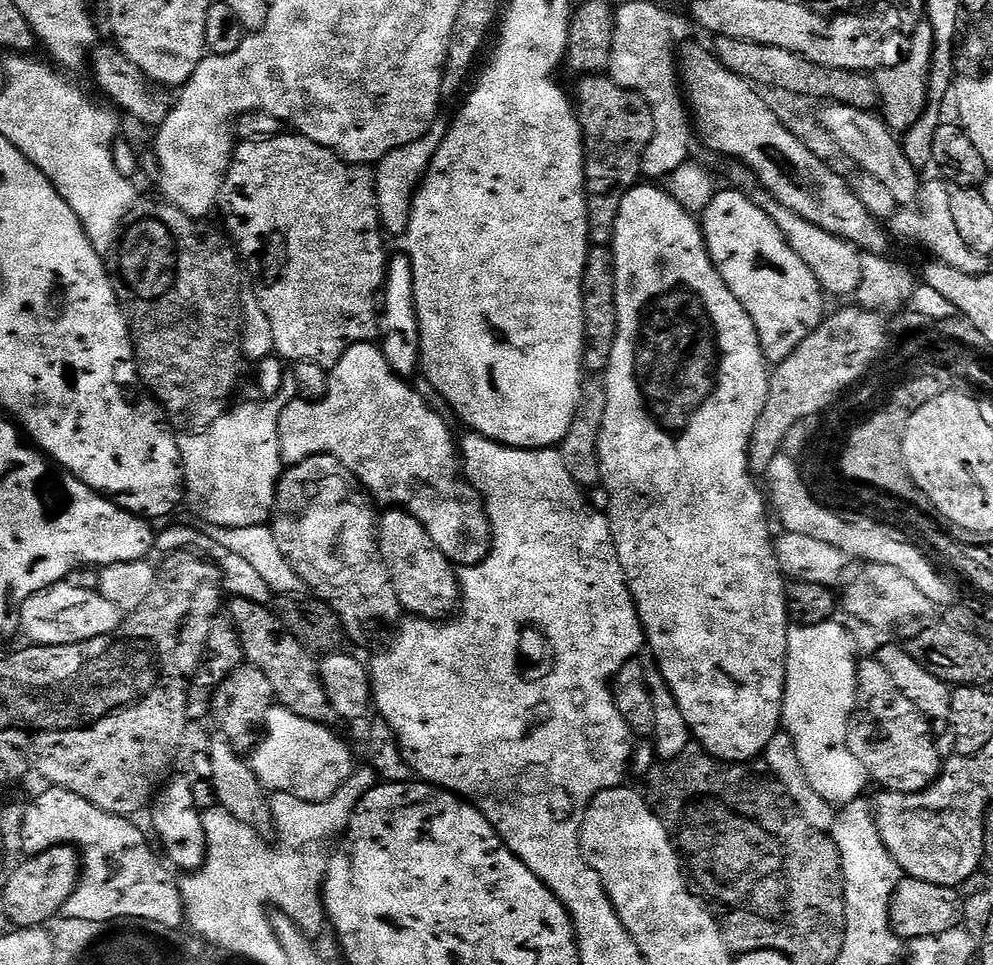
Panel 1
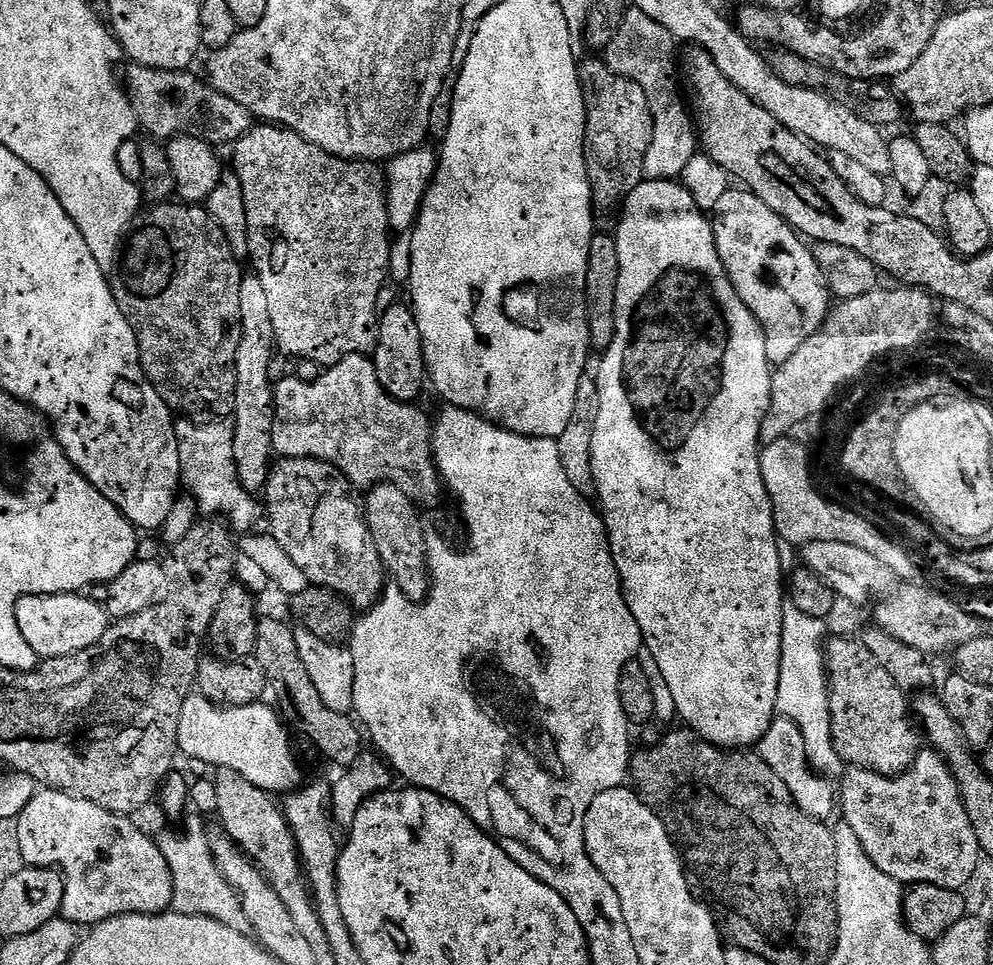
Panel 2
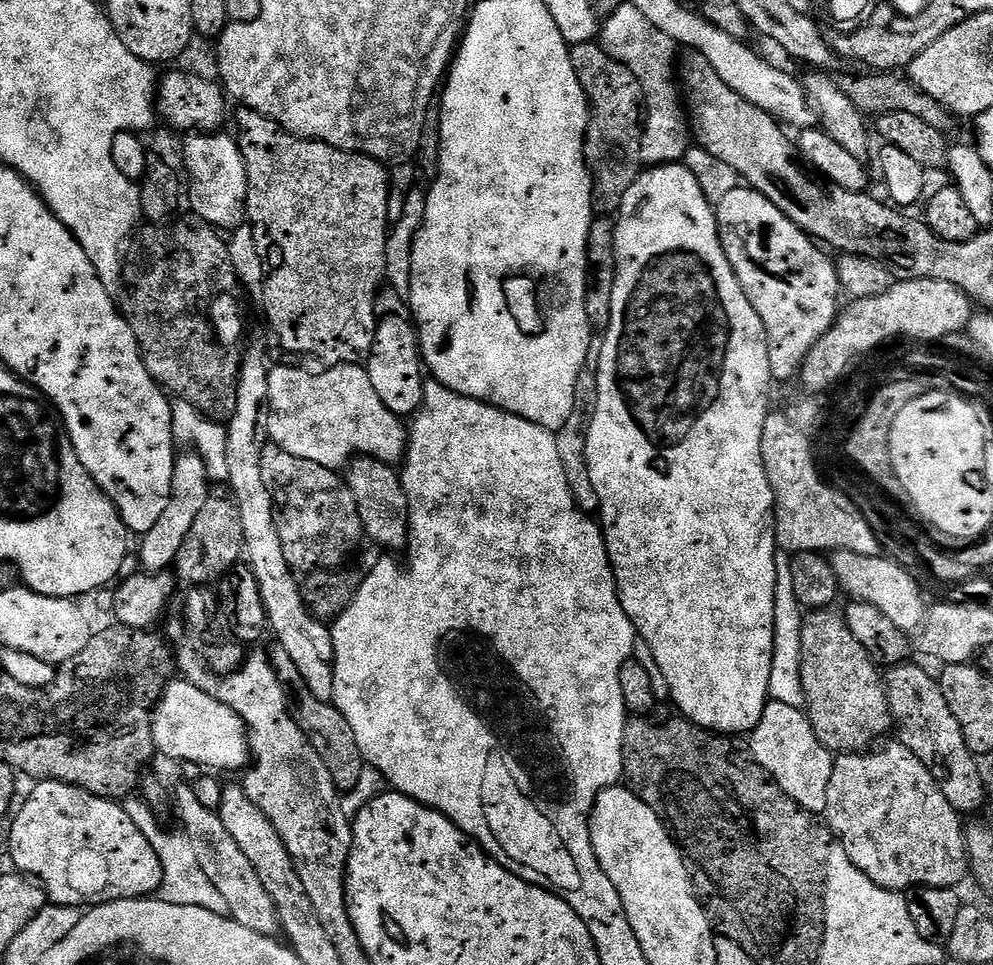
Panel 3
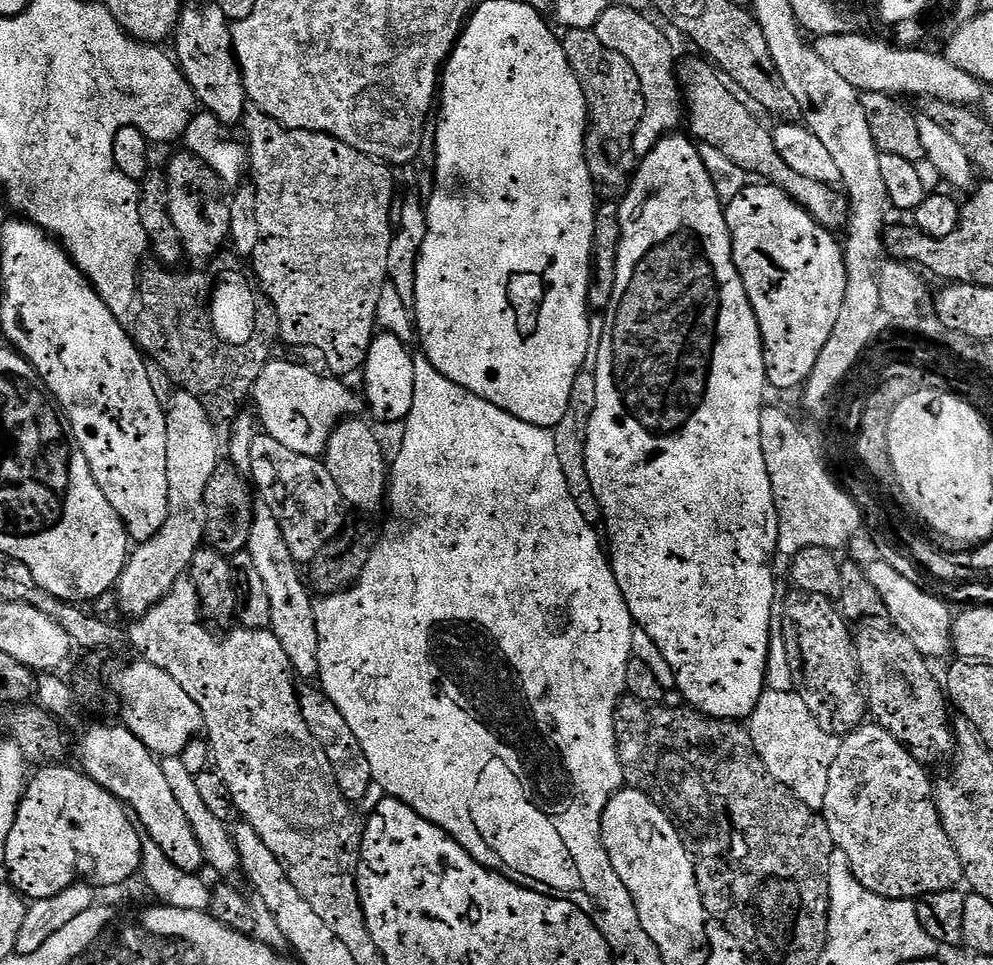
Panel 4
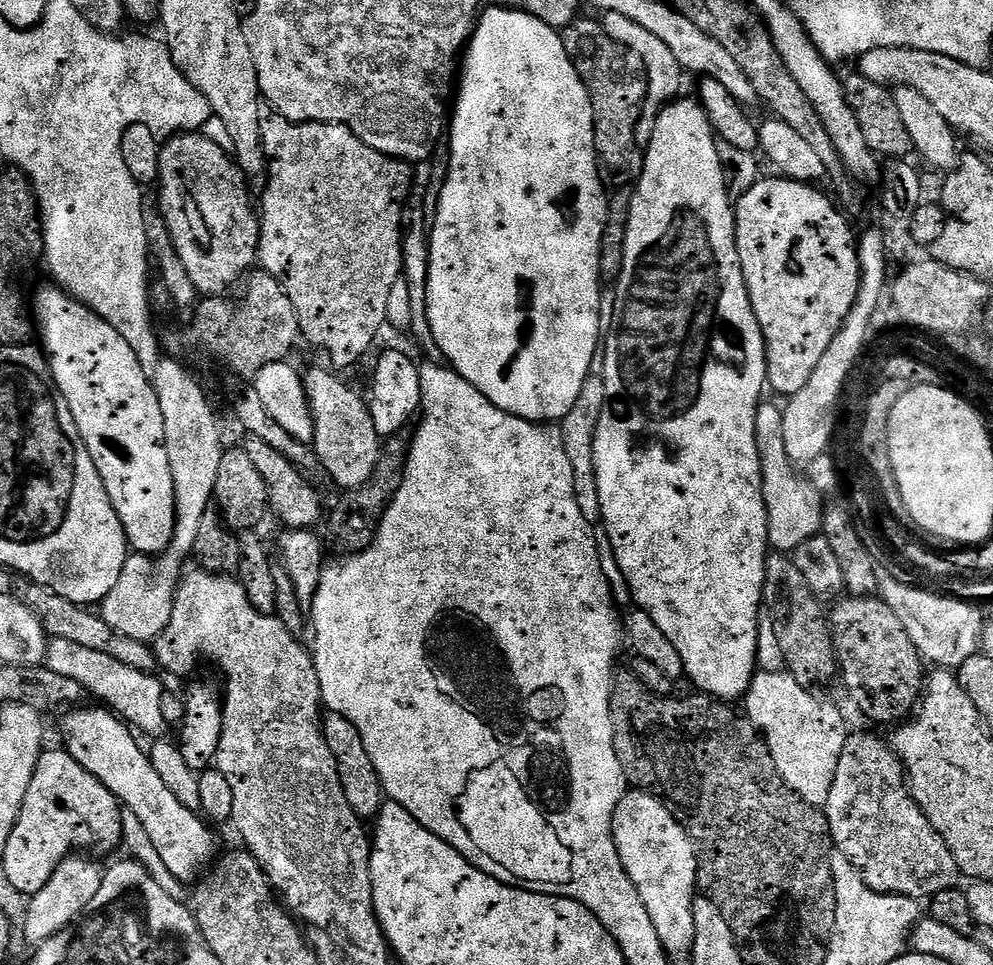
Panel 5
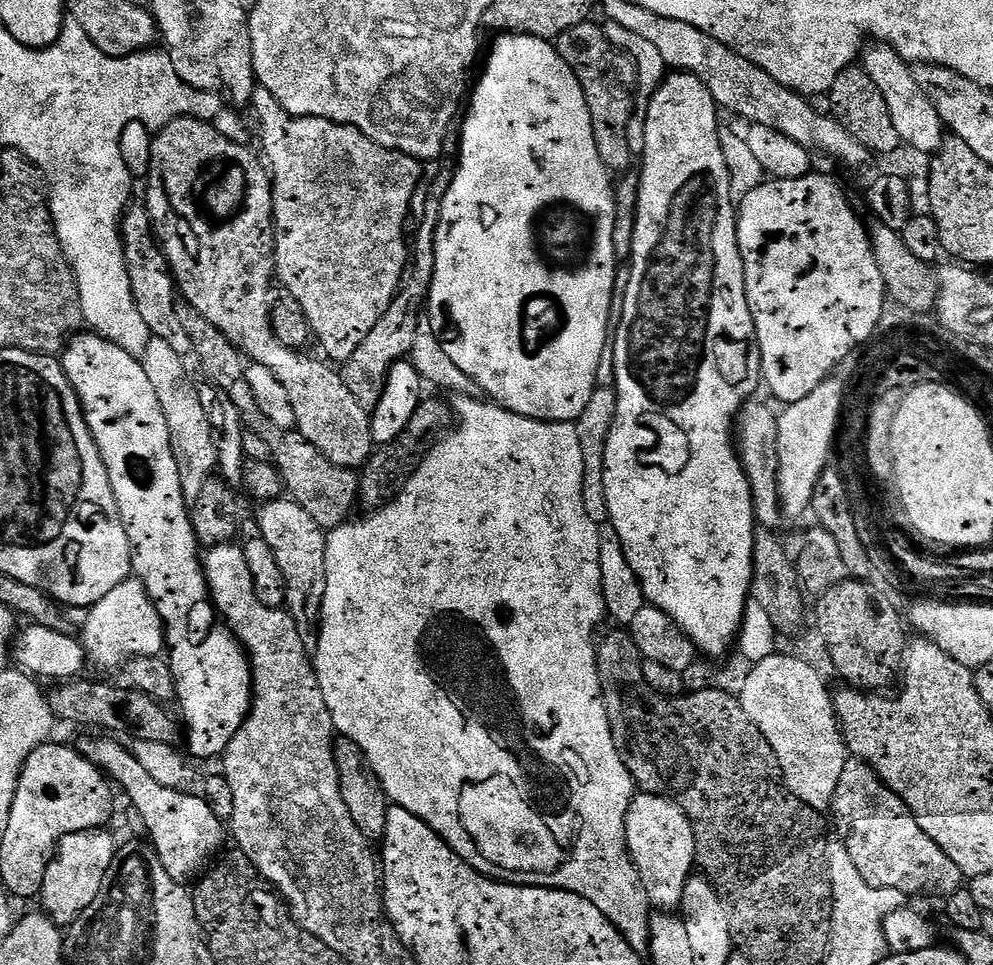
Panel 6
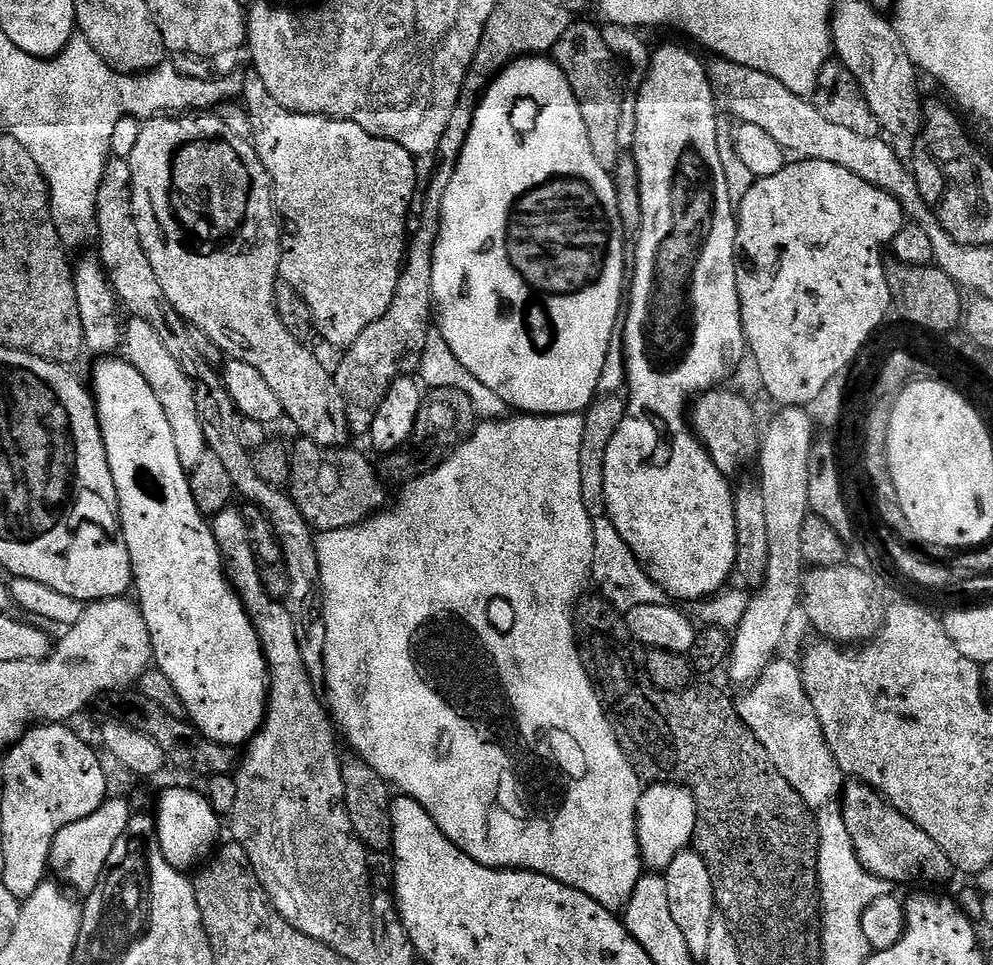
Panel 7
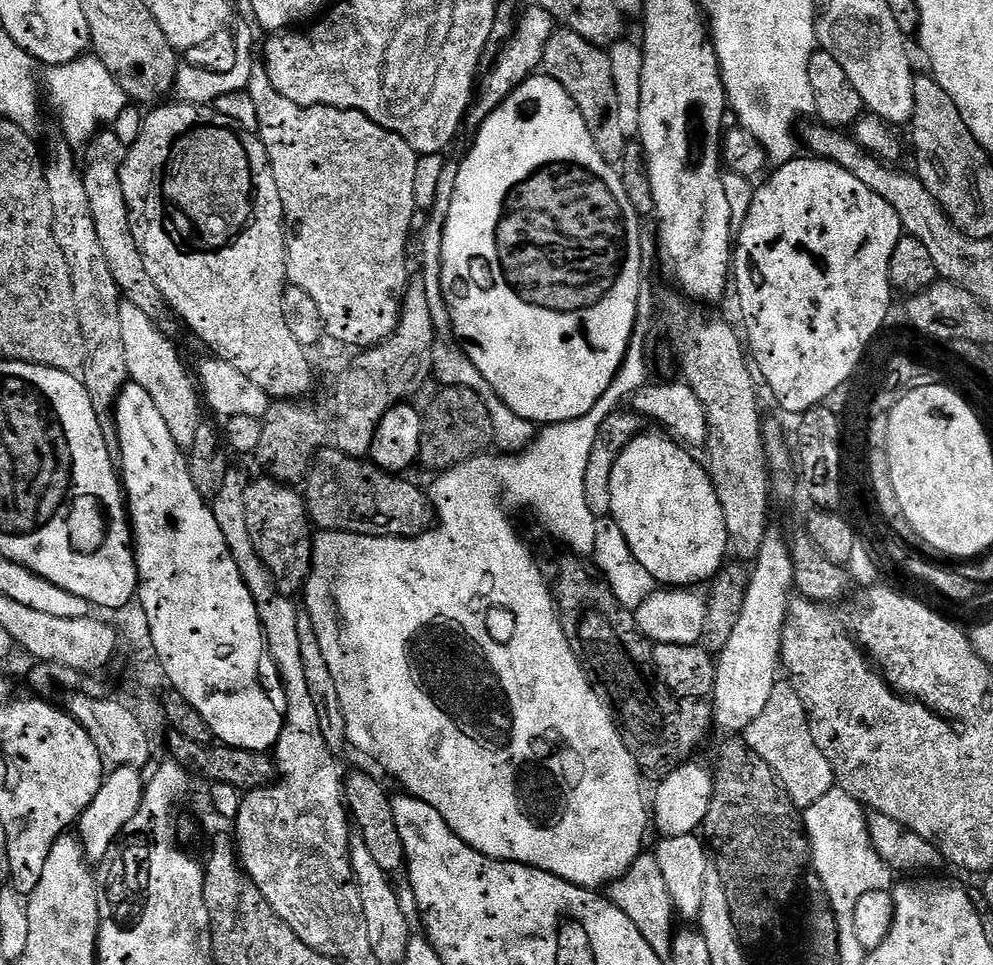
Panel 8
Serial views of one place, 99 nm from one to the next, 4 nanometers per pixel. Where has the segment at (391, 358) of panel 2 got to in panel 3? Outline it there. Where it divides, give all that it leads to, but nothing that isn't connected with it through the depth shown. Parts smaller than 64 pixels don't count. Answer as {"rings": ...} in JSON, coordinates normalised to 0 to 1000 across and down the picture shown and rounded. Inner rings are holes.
{"rings":[[[391,327],[382,333],[379,337],[379,353],[375,360],[375,365],[371,368],[369,380],[373,388],[373,397],[377,400],[377,405],[381,407],[381,412],[385,412],[385,421],[393,425],[404,433],[418,432],[423,426],[427,416],[427,400],[429,397],[429,382],[425,376],[423,368],[423,350],[414,331],[406,332],[403,327]]]}

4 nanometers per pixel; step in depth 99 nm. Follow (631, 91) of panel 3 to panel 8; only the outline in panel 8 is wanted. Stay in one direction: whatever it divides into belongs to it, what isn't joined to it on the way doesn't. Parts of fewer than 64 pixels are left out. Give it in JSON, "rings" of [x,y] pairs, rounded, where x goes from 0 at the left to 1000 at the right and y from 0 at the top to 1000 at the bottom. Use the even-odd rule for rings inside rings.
{"rings":[[[561,31],[557,33],[554,44],[550,44],[546,70],[550,78],[558,81],[558,85],[568,90],[570,97],[574,97],[582,110],[594,135],[594,143],[598,143],[598,151],[602,151],[602,160],[606,160],[612,170],[623,171],[633,145],[630,139],[626,139],[622,122],[622,93],[618,93],[618,73],[614,73],[611,53],[605,47],[590,44],[590,39],[582,35]]]}

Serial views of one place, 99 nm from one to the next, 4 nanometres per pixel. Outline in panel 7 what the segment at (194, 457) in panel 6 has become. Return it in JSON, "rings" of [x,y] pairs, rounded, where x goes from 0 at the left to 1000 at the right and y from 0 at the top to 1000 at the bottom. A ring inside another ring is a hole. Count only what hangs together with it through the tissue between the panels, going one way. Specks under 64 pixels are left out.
{"rings":[[[133,330],[127,336],[127,372],[129,376],[151,396],[151,404],[159,408],[159,417],[163,417],[163,425],[167,425],[167,434],[171,437],[171,446],[175,449],[175,462],[179,465],[179,479],[183,479],[186,487],[199,483],[203,470],[210,468],[207,450],[203,450],[203,437],[199,433],[199,417],[195,417],[195,400],[183,388],[183,379],[175,375],[174,369],[167,364],[163,350],[155,343],[151,334]]]}

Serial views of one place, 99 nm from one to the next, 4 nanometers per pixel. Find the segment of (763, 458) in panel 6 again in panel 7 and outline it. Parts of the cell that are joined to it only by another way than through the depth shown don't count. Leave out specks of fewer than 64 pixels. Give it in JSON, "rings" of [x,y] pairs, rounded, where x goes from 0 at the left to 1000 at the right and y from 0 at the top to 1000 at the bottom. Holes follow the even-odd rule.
{"rings":[[[718,404],[710,406],[708,410],[700,416],[699,422],[695,427],[695,438],[702,452],[705,453],[705,459],[712,464],[717,478],[725,484],[725,488],[733,491],[736,485],[741,485],[744,481],[749,481],[753,476],[762,472],[767,455],[766,445],[761,445],[761,427],[757,424],[757,419],[749,410],[744,410],[741,406],[725,406],[729,404]]]}

